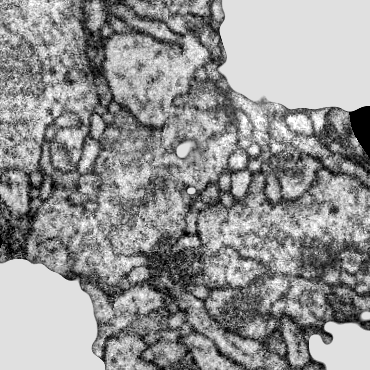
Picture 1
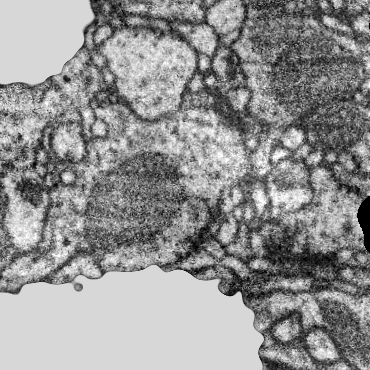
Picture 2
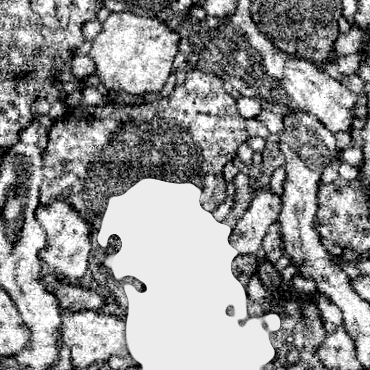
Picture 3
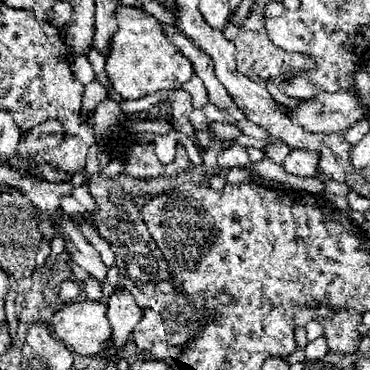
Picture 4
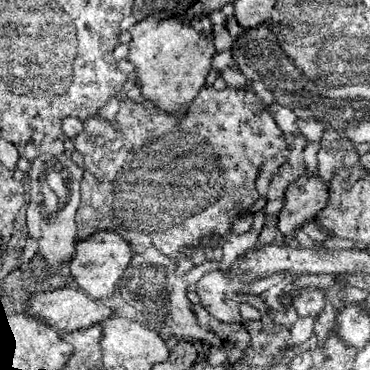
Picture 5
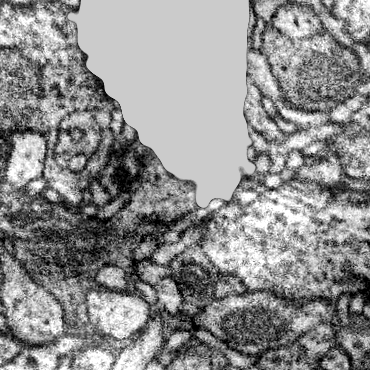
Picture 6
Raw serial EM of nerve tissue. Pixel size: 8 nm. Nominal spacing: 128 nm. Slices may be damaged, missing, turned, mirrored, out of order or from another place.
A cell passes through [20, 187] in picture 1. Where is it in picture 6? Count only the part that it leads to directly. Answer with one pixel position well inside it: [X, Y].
[26, 162]

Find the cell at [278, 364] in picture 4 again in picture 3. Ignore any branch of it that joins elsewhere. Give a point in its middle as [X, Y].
[332, 317]

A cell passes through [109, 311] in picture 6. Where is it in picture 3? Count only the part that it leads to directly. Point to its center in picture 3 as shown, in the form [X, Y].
[67, 252]

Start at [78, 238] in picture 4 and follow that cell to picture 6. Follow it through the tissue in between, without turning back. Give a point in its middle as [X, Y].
[169, 295]

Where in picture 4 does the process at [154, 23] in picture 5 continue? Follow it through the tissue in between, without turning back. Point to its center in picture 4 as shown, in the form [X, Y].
[140, 59]

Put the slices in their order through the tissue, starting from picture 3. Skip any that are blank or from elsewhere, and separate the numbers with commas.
3, 5, 2, 1, 6, 4

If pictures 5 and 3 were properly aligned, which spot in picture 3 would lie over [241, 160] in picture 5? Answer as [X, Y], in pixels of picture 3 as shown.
[209, 153]

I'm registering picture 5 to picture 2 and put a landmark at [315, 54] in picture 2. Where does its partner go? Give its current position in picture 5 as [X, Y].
[343, 45]

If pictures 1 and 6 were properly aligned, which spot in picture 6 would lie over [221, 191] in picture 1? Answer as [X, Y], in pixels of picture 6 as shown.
[234, 208]

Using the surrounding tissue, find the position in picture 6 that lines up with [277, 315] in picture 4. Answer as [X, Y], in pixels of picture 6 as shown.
[327, 317]

